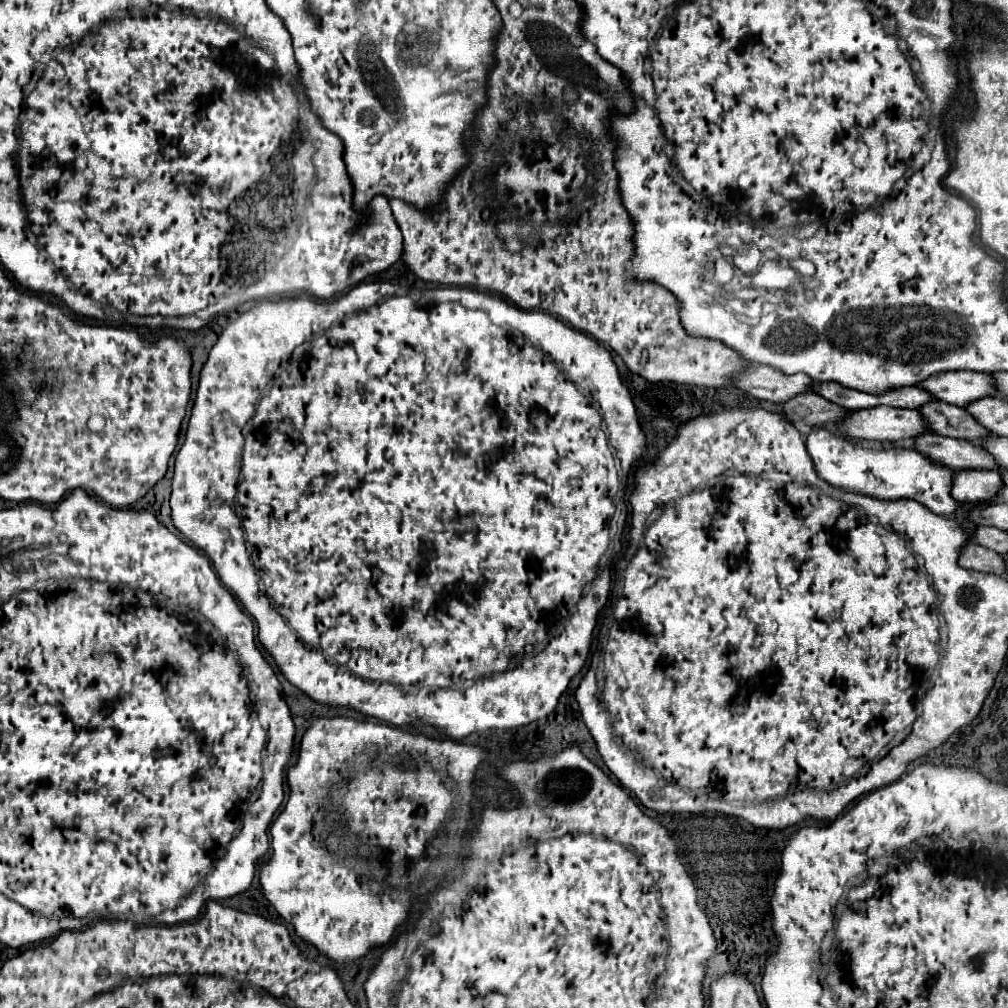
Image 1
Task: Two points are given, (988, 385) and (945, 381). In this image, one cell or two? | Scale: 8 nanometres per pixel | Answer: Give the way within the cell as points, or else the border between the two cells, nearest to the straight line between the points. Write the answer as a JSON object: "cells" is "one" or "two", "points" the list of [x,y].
{"cells":"one","points":[[952,385]]}

